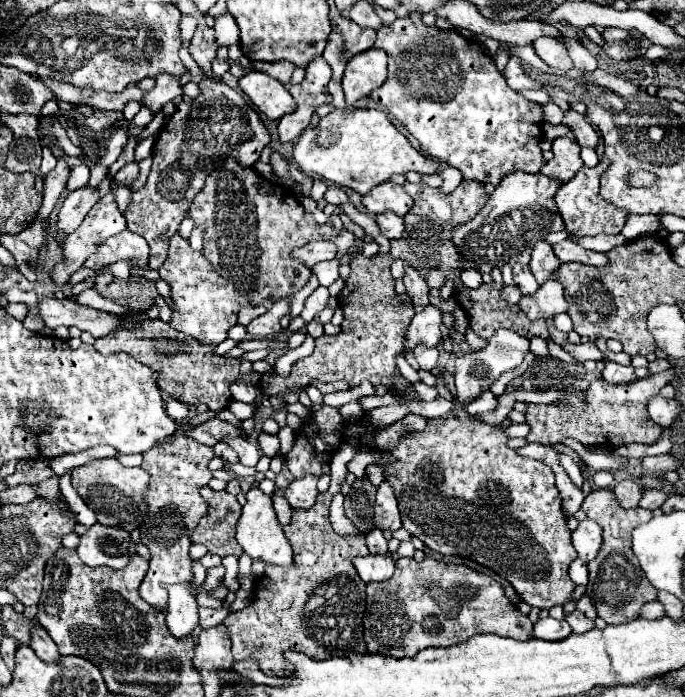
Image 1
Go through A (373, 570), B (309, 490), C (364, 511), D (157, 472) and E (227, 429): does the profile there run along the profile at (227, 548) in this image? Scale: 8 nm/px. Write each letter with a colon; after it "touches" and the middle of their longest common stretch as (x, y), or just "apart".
A: apart
B: apart
C: apart
D: touches (197, 523)
E: apart

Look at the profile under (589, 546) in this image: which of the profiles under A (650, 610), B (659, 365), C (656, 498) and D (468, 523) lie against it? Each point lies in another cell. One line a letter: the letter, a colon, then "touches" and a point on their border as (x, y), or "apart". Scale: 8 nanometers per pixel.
A: apart
B: apart
C: apart
D: touches (573, 544)

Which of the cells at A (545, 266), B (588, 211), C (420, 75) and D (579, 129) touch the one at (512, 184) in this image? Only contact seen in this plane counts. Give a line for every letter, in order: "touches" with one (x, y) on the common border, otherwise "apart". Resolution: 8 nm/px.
A: touches (532, 249)
B: touches (557, 207)
C: touches (516, 171)
D: apart

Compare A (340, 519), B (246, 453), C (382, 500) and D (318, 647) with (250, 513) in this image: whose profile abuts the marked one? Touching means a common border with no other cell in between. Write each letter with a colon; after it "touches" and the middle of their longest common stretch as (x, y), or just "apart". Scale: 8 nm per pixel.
A: apart
B: apart
C: apart
D: touches (292, 553)

